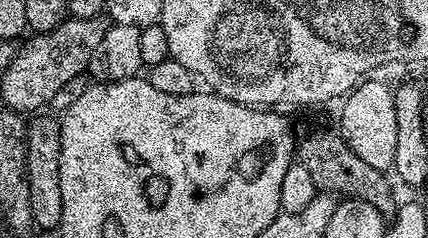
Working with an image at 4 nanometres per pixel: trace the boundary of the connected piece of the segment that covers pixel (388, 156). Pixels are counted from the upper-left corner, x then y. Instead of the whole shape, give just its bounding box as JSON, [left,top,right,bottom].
[339,79,398,172]

